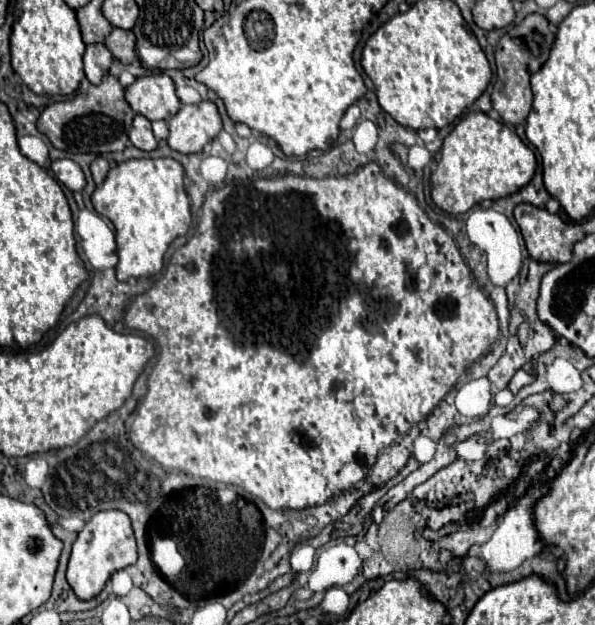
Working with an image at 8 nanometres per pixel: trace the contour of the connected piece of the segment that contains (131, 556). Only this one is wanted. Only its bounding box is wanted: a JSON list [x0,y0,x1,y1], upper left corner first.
[67,510,137,600]

